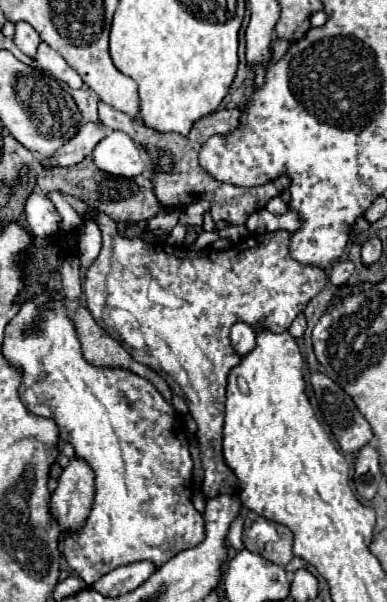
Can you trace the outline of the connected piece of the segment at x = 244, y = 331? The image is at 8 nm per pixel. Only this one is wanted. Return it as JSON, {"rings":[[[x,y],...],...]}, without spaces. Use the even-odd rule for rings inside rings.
{"rings":[[[236,322],[230,328],[230,342],[234,346],[234,350],[244,356],[248,352],[252,352],[252,346],[256,346],[256,334],[252,330],[252,326],[248,326],[246,322]]]}

